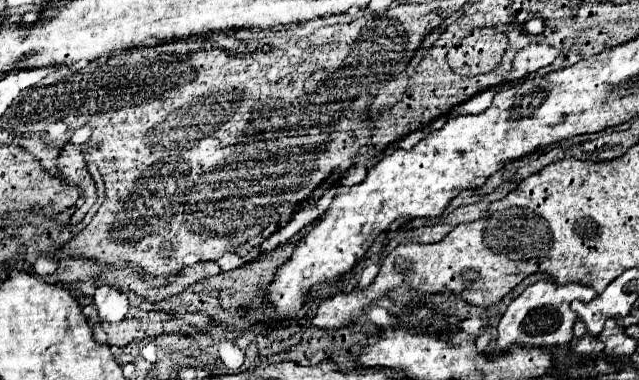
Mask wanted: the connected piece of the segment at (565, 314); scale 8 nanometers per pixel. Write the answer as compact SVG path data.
M537 281L529 285L517 299L511 301L505 315L501 317L497 325L497 351L507 351L513 345L521 347L563 347L571 341L571 329L577 321L575 313L569 309L573 299L593 299L597 293L587 285L581 283L567 283L567 285L555 285L549 281Z

